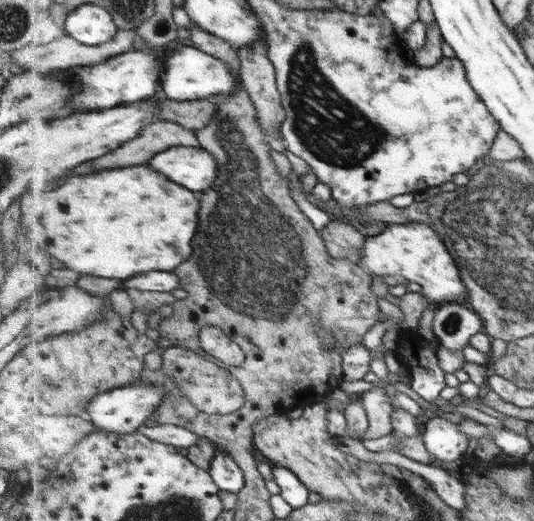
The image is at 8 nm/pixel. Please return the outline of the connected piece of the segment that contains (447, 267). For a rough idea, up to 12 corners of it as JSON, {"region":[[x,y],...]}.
{"region":[[390,224],[362,267],[423,286],[432,305],[469,297],[458,259],[432,225]]}

